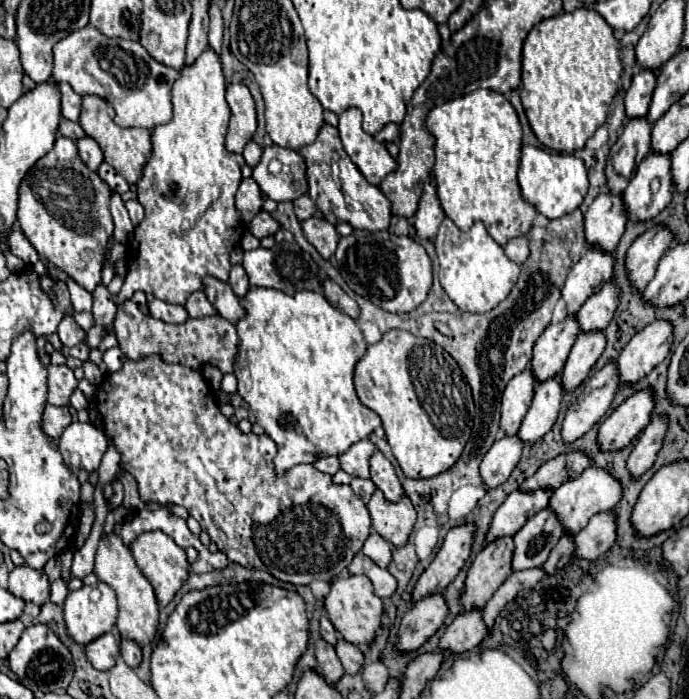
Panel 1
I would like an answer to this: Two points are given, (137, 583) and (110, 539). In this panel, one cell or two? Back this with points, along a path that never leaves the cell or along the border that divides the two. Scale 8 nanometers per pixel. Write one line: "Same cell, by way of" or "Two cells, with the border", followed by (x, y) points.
Same cell, by way of (127, 562)

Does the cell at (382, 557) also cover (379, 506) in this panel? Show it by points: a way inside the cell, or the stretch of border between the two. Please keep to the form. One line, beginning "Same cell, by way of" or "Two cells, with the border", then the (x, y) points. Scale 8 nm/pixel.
Two cells, with the border (373, 530), (377, 531), (383, 538), (385, 538), (385, 540), (392, 542), (393, 548)

